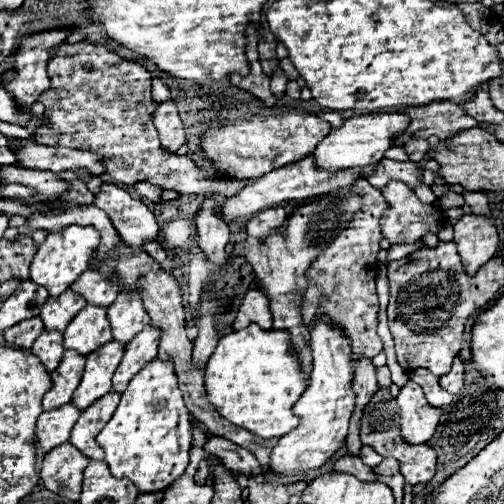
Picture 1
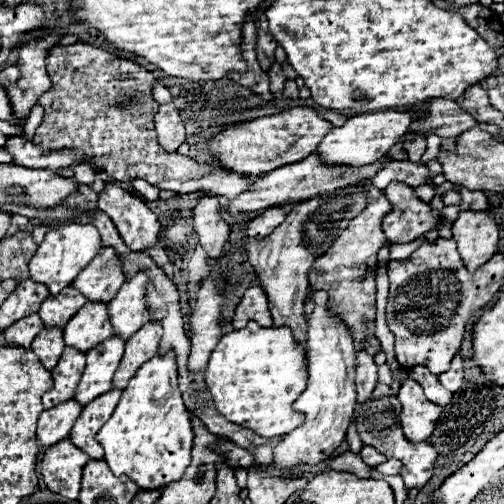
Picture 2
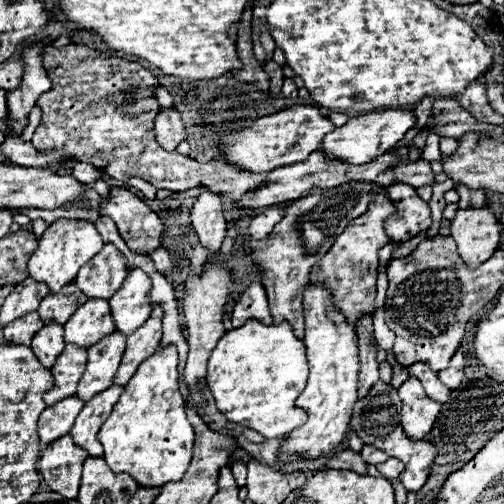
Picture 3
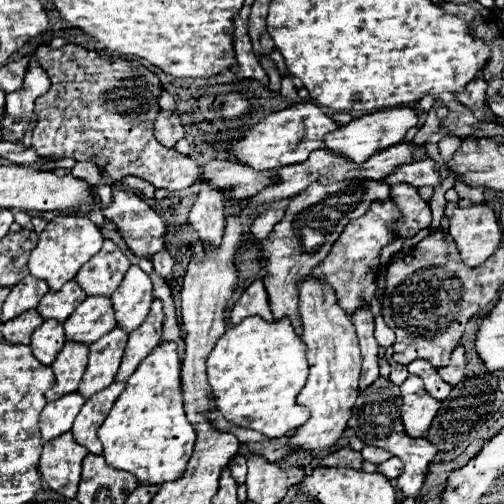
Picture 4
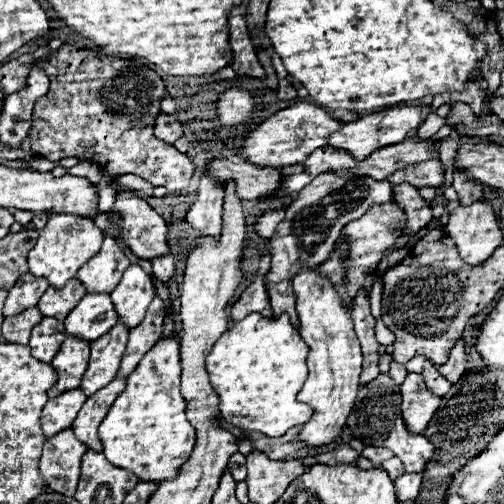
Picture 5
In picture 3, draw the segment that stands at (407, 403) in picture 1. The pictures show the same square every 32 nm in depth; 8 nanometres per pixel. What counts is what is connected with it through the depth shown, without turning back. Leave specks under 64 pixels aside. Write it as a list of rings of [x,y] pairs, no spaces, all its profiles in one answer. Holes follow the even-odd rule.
[[[412,376],[398,388],[398,396],[402,400],[400,424],[404,428],[404,434],[410,440],[424,440],[430,434],[442,406],[430,400],[424,394],[420,380]]]

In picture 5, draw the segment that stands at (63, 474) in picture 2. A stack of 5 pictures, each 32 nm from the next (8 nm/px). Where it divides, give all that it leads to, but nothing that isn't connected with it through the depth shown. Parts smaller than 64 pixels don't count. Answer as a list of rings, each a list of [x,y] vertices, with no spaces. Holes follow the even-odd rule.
[[[70,428],[44,442],[40,474],[54,492],[74,496],[80,478],[80,460],[86,450]]]

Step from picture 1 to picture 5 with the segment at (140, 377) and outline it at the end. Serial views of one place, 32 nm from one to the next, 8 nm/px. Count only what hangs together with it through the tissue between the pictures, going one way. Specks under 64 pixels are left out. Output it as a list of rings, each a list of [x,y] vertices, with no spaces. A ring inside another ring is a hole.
[[[162,338],[140,360],[126,380],[126,390],[114,400],[98,428],[106,460],[118,468],[134,472],[140,480],[172,480],[194,448],[196,432],[186,418],[186,400],[180,394],[178,346],[176,338]]]

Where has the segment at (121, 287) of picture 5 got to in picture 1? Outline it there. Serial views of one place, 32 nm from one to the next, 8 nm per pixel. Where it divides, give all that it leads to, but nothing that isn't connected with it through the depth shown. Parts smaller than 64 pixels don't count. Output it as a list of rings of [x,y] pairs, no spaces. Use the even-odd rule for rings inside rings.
[[[138,290],[120,292],[116,302],[108,308],[108,320],[112,326],[112,336],[120,344],[128,344],[138,332],[148,326],[148,312],[142,306]]]

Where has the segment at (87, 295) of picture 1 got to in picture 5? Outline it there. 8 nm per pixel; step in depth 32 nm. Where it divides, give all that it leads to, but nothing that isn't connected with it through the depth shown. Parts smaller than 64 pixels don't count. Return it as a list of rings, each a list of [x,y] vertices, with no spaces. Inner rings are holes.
[[[106,236],[102,250],[78,270],[76,278],[84,284],[86,292],[110,294],[120,282],[128,266],[130,266],[130,260],[122,252],[118,240],[112,236]]]

